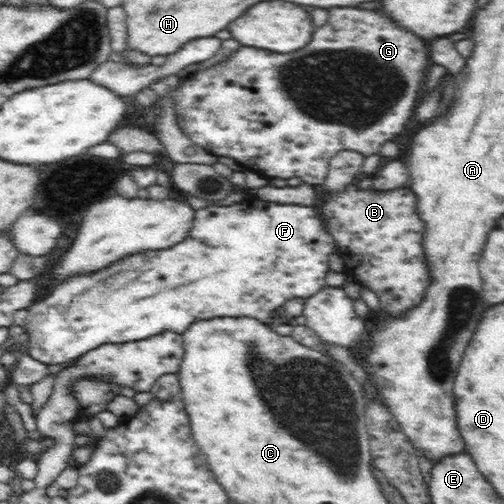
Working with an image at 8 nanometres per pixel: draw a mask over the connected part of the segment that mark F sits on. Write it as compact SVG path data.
M234 203L231 205L207 205L193 212L192 226L188 236L166 250L148 250L144 254L132 254L122 258L120 262L95 271L90 274L71 275L64 279L62 283L54 285L48 296L42 300L30 303L25 310L28 317L25 321L25 332L28 335L26 355L42 364L64 364L70 360L78 360L89 350L94 350L102 344L122 344L132 341L141 341L147 336L158 334L163 330L172 330L182 334L194 321L205 320L214 317L254 317L262 323L269 324L271 321L270 312L274 308L280 308L287 300L299 296L307 299L309 296L320 292L326 287L324 280L328 267L328 254L338 252L335 240L325 229L324 220L320 217L316 206L300 206L299 204L266 204L266 208L250 208L244 210L242 204Z

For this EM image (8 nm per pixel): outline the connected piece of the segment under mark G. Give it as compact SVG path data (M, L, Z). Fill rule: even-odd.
M334 8L334 10L328 9L327 23L314 28L312 38L304 48L289 53L272 53L252 46L238 46L238 50L229 52L229 55L216 65L198 70L187 78L179 80L174 88L169 88L169 100L171 100L171 108L179 131L209 153L220 158L233 158L240 164L248 166L249 170L257 171L268 178L287 179L298 176L304 183L320 188L328 174L329 160L336 153L352 150L358 151L365 157L378 154L382 150L380 146L388 146L392 138L404 130L404 126L410 122L410 116L416 104L416 92L420 90L426 66L428 66L428 52L424 42L418 40L414 34L392 26L386 19L386 15L380 16L376 12L358 10L358 8Z

